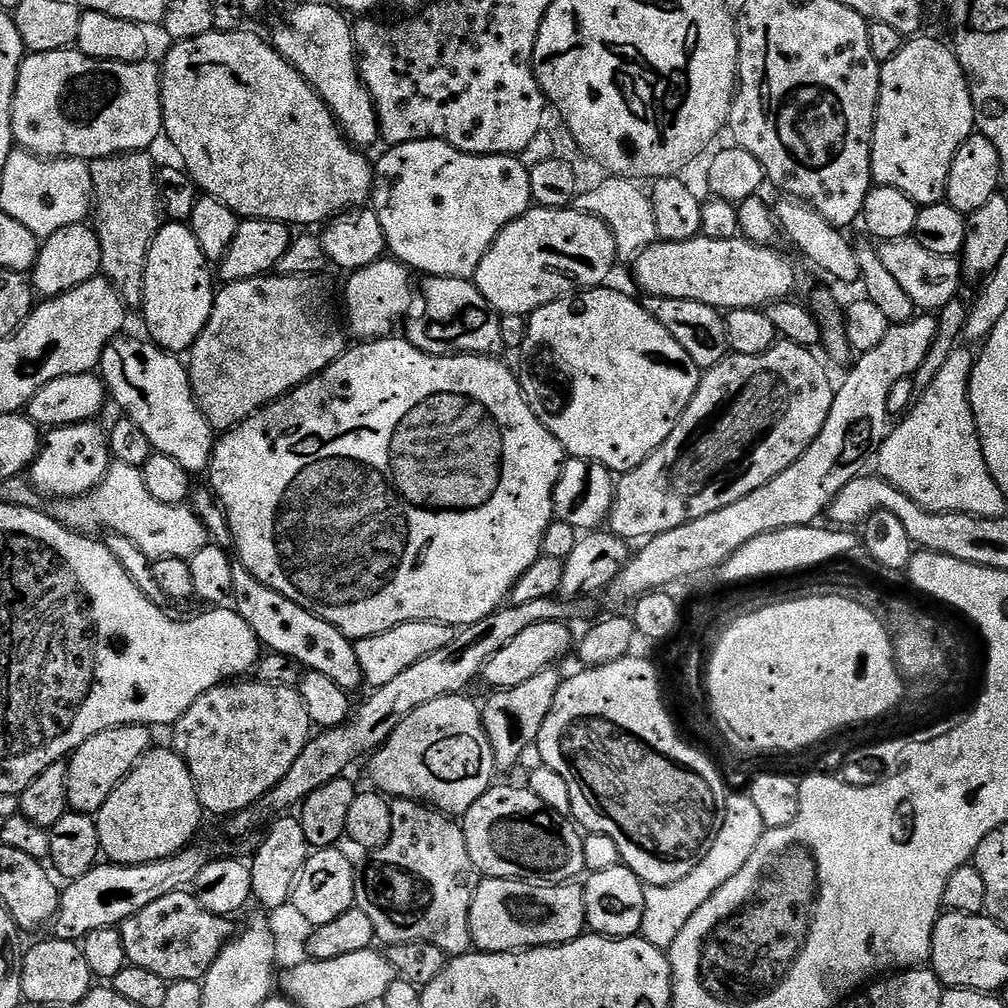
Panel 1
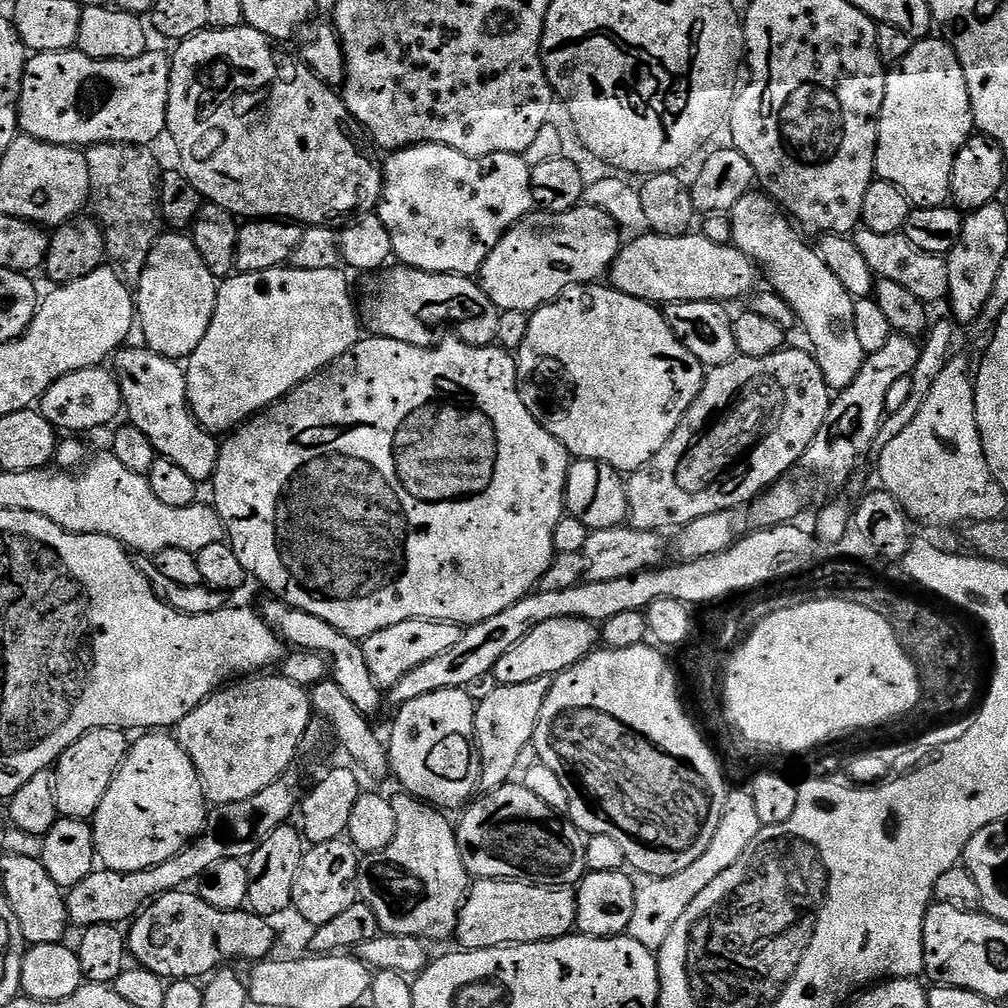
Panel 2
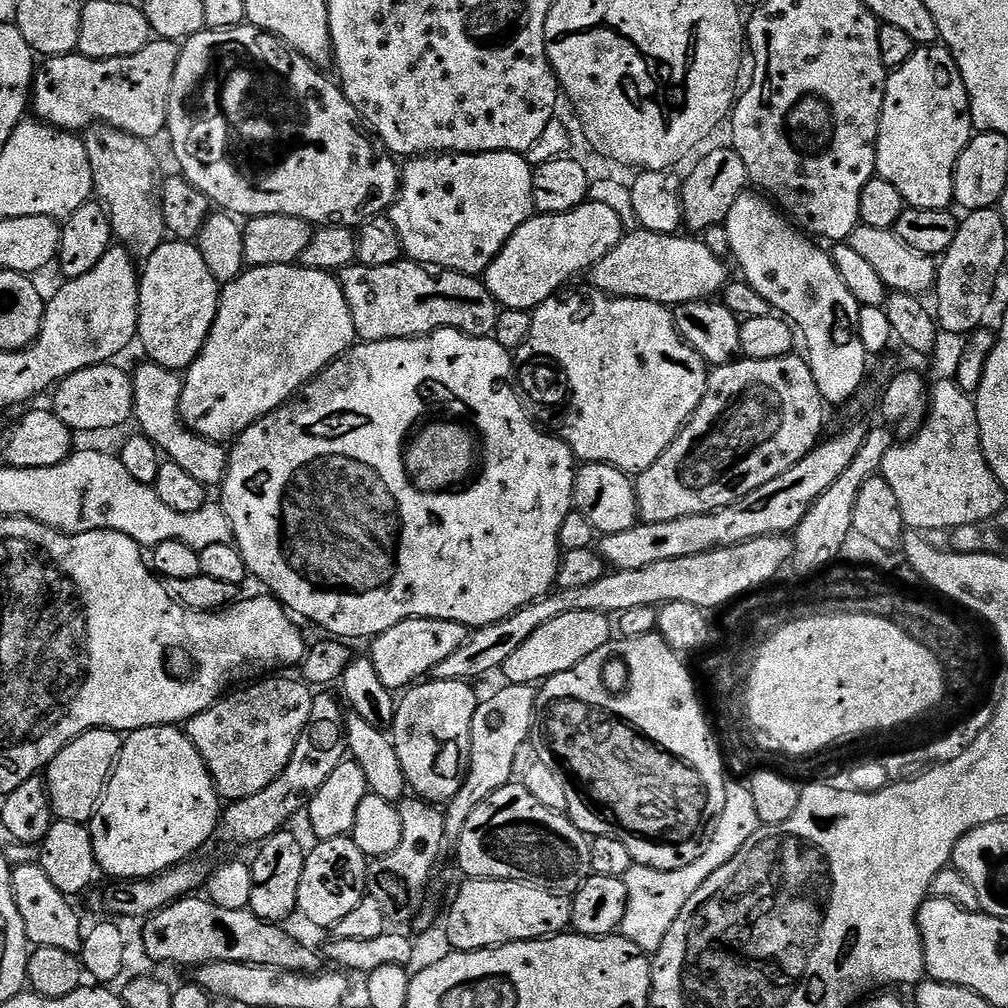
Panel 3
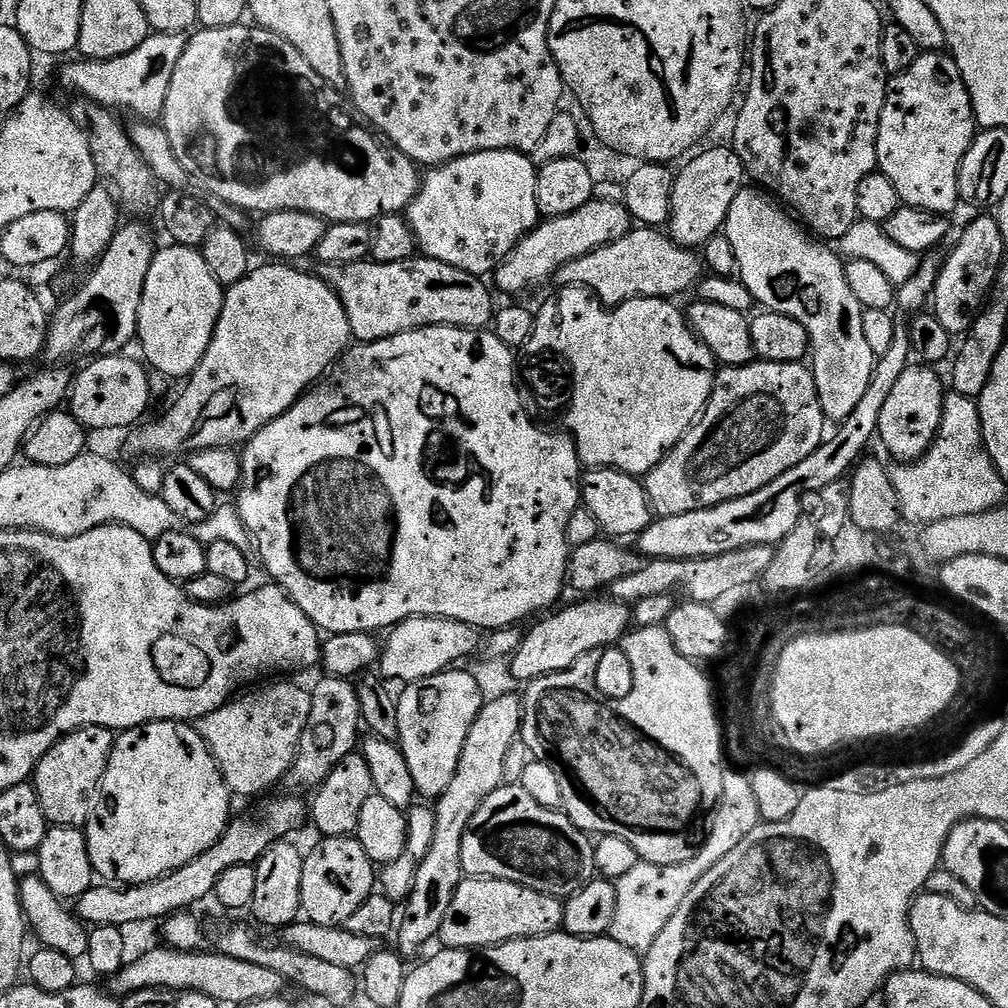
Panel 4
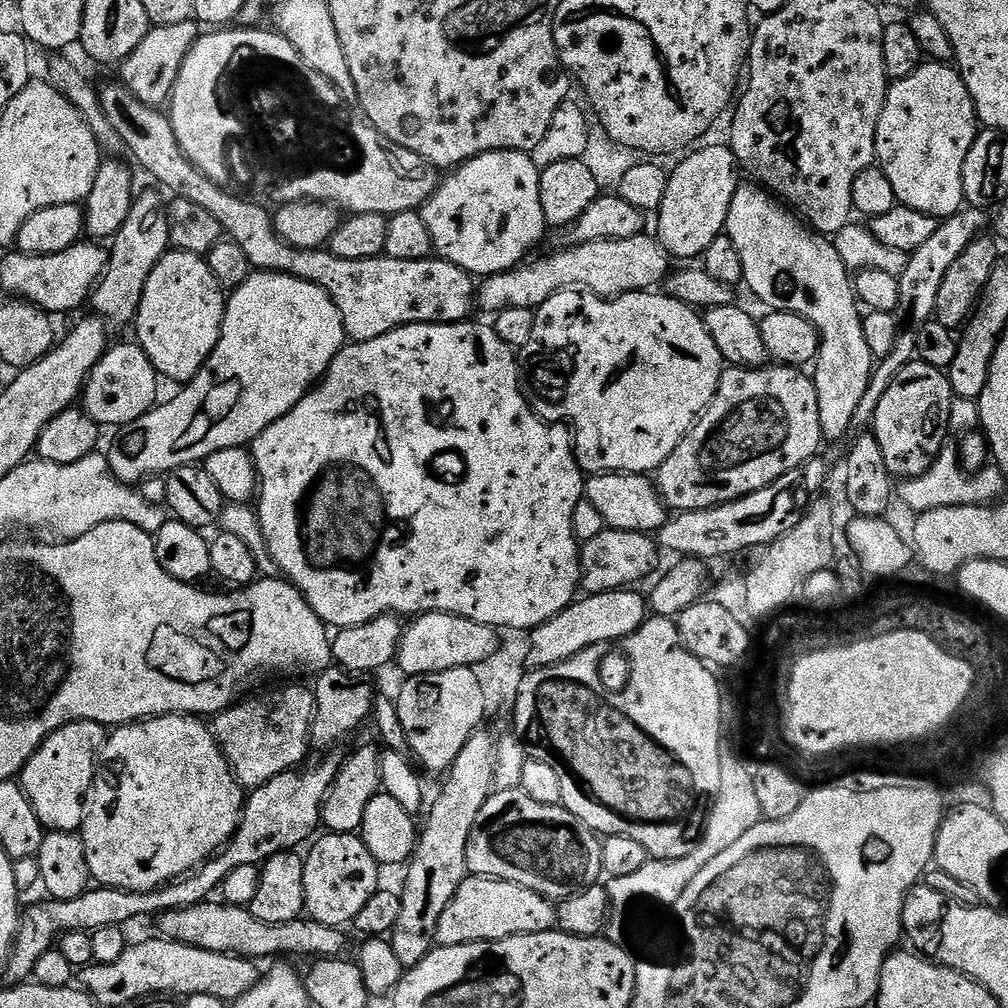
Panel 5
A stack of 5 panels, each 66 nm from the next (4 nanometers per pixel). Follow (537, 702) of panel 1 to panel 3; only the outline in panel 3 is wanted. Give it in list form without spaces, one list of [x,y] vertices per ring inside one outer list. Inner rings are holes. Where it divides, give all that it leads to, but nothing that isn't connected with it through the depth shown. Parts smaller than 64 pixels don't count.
[[[510,684],[487,700],[480,700],[476,705],[474,722],[470,730],[470,750],[466,761],[464,785],[458,790],[454,799],[447,801],[444,812],[444,834],[448,838],[458,838],[462,834],[462,826],[466,826],[466,818],[474,814],[474,810],[494,790],[513,783],[511,771],[517,749],[523,743],[529,743],[536,719],[537,689],[531,684]]]

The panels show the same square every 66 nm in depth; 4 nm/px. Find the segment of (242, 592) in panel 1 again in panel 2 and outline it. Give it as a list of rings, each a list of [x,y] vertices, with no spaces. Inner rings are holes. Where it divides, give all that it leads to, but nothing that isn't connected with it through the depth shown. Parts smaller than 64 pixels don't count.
[[[268,598],[262,607],[262,615],[269,626],[276,629],[285,645],[301,652],[318,652],[330,661],[331,679],[342,688],[347,698],[354,702],[354,706],[364,717],[375,718],[386,704],[385,693],[374,682],[374,674],[370,674],[370,666],[366,666],[366,654],[357,641],[351,640],[346,634],[334,630],[330,622],[322,622],[322,618],[314,618],[314,614],[306,614],[297,608],[291,608],[283,600]]]

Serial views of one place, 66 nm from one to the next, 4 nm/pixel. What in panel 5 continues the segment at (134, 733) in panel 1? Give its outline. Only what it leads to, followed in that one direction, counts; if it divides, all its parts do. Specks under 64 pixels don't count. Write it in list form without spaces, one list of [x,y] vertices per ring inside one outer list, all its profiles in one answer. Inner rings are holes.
[[[89,720],[70,722],[47,736],[30,762],[26,762],[18,783],[23,786],[26,798],[30,798],[30,806],[34,806],[38,822],[42,822],[48,832],[79,833],[83,829],[86,801],[96,779],[98,753],[105,739],[105,725]]]

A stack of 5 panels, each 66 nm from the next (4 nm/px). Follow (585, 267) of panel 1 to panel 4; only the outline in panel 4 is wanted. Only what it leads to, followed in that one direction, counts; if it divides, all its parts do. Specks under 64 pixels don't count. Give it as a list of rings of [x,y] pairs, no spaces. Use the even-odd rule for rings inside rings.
[[[594,198],[586,202],[586,206],[578,206],[574,214],[545,219],[536,225],[533,232],[527,232],[496,269],[494,279],[504,292],[524,292],[527,288],[536,288],[547,280],[551,281],[559,268],[566,266],[566,262],[574,262],[610,242],[618,242],[618,238],[626,238],[633,227],[632,215],[624,203]]]

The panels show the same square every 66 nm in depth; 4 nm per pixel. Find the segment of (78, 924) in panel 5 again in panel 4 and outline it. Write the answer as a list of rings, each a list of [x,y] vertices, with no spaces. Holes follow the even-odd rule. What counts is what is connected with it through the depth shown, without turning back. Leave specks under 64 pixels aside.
[[[280,794],[277,800],[265,799],[260,809],[253,816],[240,816],[229,819],[228,829],[225,830],[218,838],[218,842],[214,842],[214,846],[210,850],[206,850],[206,854],[198,854],[198,858],[194,858],[194,862],[186,862],[186,866],[182,866],[178,870],[168,872],[164,876],[159,876],[156,880],[151,880],[145,884],[130,884],[127,886],[94,886],[90,890],[86,890],[86,894],[82,894],[78,901],[78,915],[85,925],[97,928],[98,926],[114,926],[115,928],[127,929],[128,924],[144,924],[147,920],[157,920],[163,922],[169,916],[175,916],[177,912],[186,912],[195,909],[195,904],[200,904],[204,899],[211,897],[216,891],[216,883],[218,878],[222,878],[222,874],[226,874],[226,870],[230,870],[233,866],[246,866],[251,864],[255,866],[262,858],[262,854],[266,854],[266,850],[270,850],[270,846],[274,846],[279,840],[289,839],[299,831],[306,823],[306,804],[304,804],[299,795],[296,794]]]

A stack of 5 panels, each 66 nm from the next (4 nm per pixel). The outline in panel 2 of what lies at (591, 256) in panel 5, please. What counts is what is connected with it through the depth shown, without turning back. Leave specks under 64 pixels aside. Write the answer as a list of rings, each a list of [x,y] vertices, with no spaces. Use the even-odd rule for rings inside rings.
[[[649,231],[646,236],[631,237],[621,247],[610,269],[611,287],[617,288],[622,294],[644,300],[647,304],[663,306],[678,302],[702,302],[714,300],[729,302],[747,297],[757,287],[758,269],[755,262],[744,252],[739,252],[732,244],[710,242],[703,234],[685,234],[683,236],[663,236]]]

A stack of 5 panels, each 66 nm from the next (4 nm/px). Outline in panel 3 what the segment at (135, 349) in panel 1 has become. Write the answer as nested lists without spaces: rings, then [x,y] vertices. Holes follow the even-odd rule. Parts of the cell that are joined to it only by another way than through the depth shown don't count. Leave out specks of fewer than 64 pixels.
[[[144,362],[137,372],[131,373],[134,386],[134,413],[135,423],[140,423],[139,431],[150,442],[154,442],[161,453],[171,463],[182,466],[186,474],[198,478],[204,487],[209,490],[219,489],[224,482],[224,476],[228,473],[229,449],[223,443],[207,440],[197,432],[184,425],[184,421],[178,418],[178,401],[182,380],[173,369],[163,368],[151,362]]]

